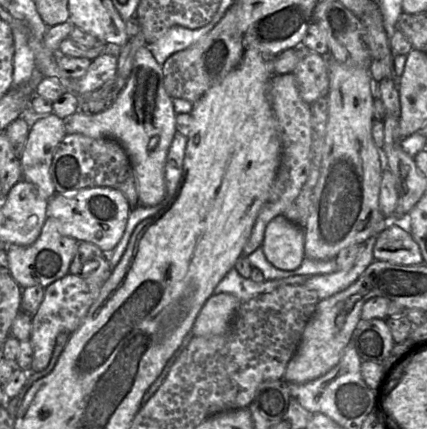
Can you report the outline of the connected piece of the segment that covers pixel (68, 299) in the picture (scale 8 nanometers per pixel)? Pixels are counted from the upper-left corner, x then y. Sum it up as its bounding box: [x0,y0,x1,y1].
[30,254,112,372]

